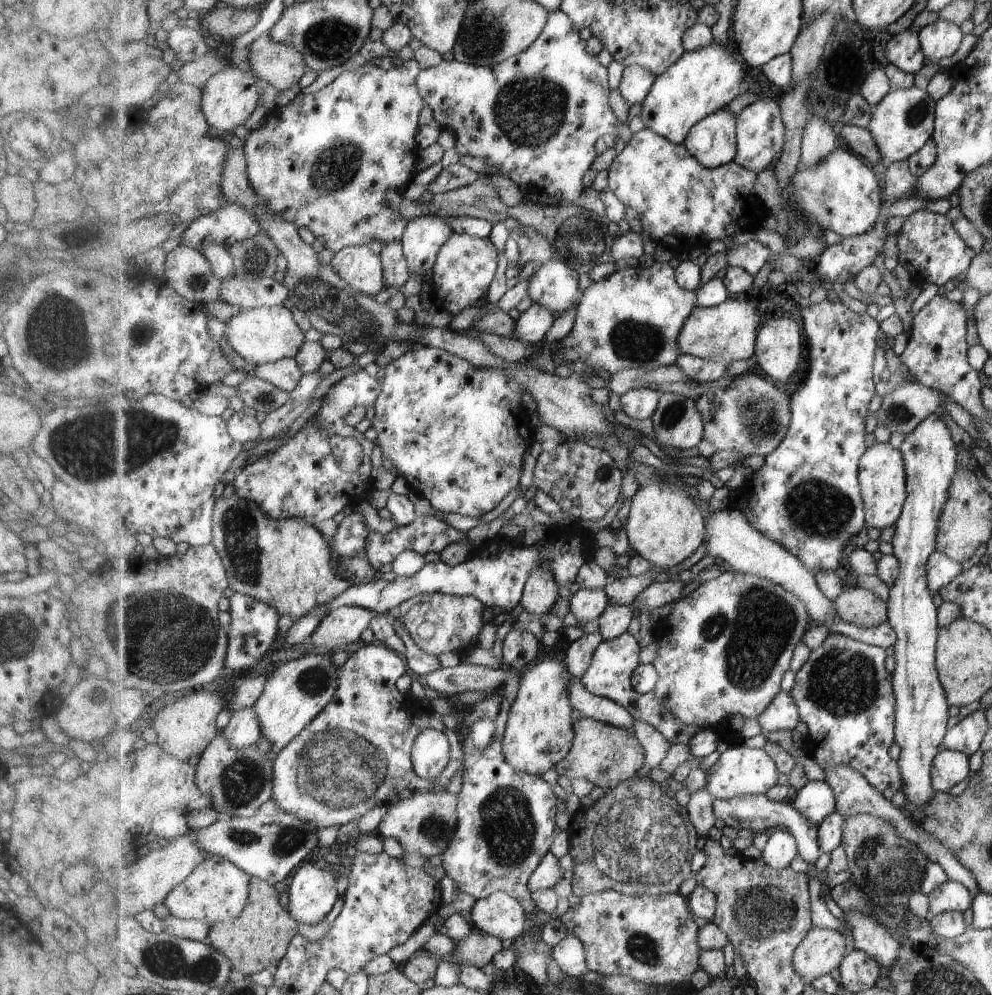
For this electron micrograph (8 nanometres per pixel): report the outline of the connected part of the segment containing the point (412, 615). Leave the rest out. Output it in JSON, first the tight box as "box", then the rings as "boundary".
{"box":[398,594,486,656],"boundary":[[[421,594],[398,607],[402,624],[411,634],[415,644],[428,654],[441,656],[443,652],[457,652],[463,656],[473,647],[485,627],[483,612],[486,605],[475,596],[452,596],[447,594]]]}

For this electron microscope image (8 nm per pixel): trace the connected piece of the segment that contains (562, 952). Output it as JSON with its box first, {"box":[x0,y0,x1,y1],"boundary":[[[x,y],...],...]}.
{"box":[551,935,589,979],"boundary":[[[568,935],[552,948],[551,956],[565,975],[572,975],[580,979],[589,972],[585,946],[577,936]]]}

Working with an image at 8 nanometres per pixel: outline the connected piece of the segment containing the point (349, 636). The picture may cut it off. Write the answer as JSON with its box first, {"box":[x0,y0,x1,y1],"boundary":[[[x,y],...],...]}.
{"box":[311,606,377,651],"boundary":[[[355,606],[337,608],[323,618],[311,636],[311,643],[333,651],[343,644],[360,642],[361,634],[371,627],[377,614],[373,610]]]}

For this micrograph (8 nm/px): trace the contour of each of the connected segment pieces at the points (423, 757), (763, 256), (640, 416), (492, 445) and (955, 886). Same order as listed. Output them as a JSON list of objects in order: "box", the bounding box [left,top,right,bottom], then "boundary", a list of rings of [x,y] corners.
[{"box":[412,729,451,780],"boundary":[[[426,729],[421,732],[412,749],[416,774],[427,780],[438,780],[439,774],[451,760],[451,744],[445,732]]]},{"box":[727,240,774,277],"boundary":[[[751,240],[746,244],[737,244],[727,247],[729,256],[728,266],[738,267],[747,270],[755,277],[761,272],[761,268],[770,261],[774,253],[758,240]]]},{"box":[620,388,662,420],"boundary":[[[651,388],[632,389],[620,396],[621,409],[634,420],[652,419],[659,407],[662,392]]]},{"box":[372,345,536,518],"boundary":[[[416,345],[414,350],[407,352],[385,369],[382,392],[374,405],[375,415],[372,420],[372,428],[378,434],[375,441],[376,445],[381,449],[383,456],[390,457],[395,462],[398,475],[407,481],[409,488],[421,492],[433,504],[433,508],[443,513],[458,513],[479,518],[479,516],[491,512],[511,490],[519,488],[525,452],[536,441],[533,438],[533,428],[530,426],[522,406],[523,392],[521,384],[517,380],[511,380],[503,368],[478,368],[464,358],[441,350],[441,348]]]},{"box":[928,881,974,916],"boundary":[[[949,881],[941,884],[928,895],[930,900],[929,916],[942,914],[943,912],[965,912],[972,908],[974,902],[973,892],[965,884],[956,881]]]}]

